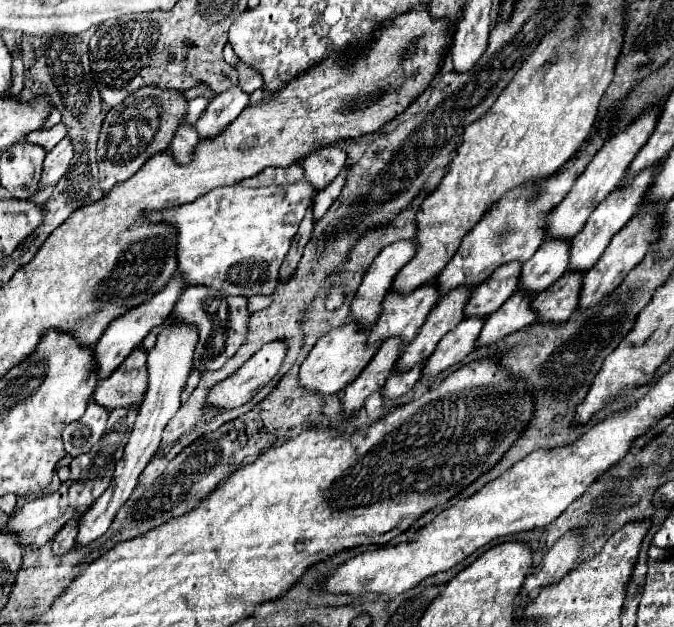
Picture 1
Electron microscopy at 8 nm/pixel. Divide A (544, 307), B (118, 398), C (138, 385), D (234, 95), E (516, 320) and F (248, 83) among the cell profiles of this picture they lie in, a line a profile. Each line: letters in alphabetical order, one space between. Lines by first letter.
A
B C
D
E
F

